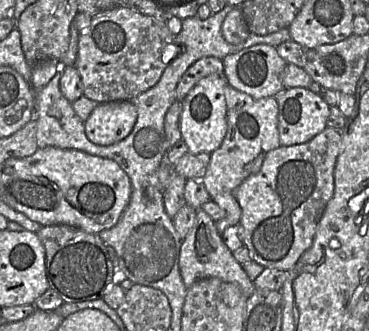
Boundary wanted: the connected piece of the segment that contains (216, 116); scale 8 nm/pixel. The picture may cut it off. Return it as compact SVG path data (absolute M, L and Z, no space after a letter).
M211 74L202 78L182 101L180 132L191 154L211 154L220 147L227 132L227 106L224 75Z

